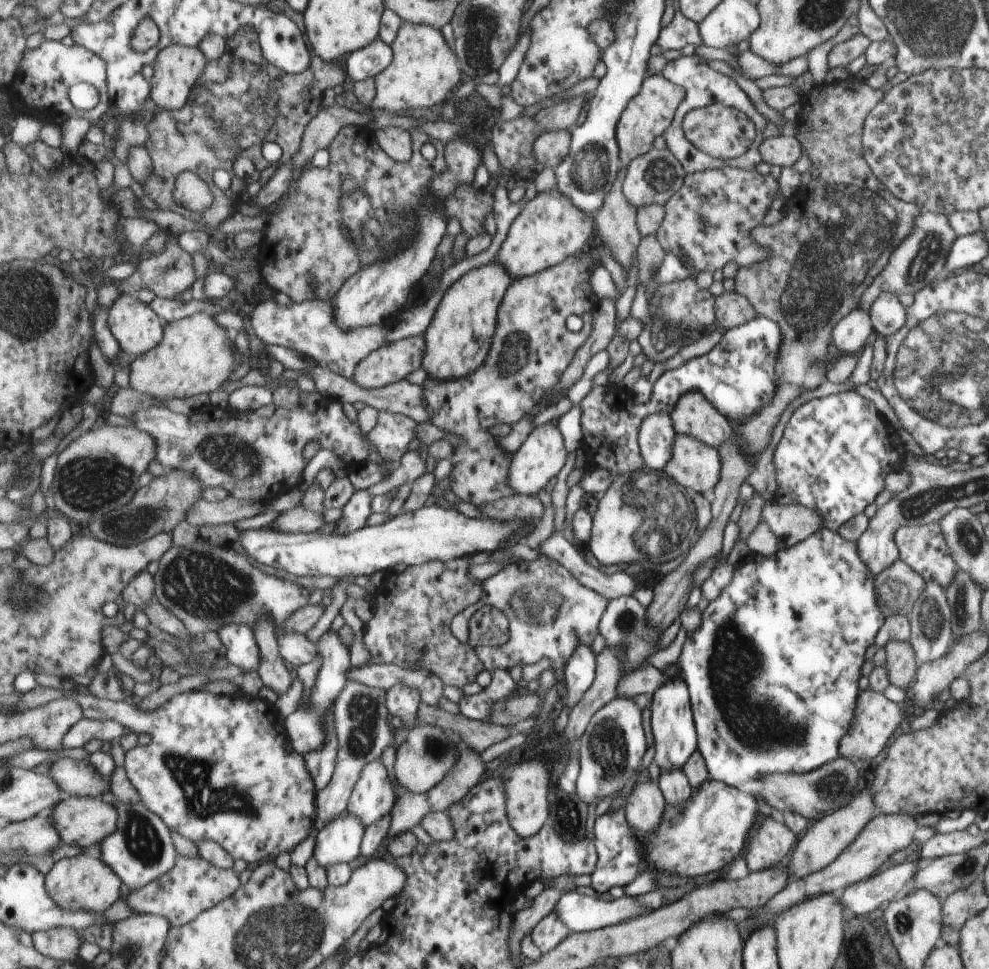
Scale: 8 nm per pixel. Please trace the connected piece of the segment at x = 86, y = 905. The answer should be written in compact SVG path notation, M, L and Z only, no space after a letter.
M80 854L64 858L53 866L47 874L49 895L67 911L90 911L104 915L122 896L121 875L107 863L101 855Z

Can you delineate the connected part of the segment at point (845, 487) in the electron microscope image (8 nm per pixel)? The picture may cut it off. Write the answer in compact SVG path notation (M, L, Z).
M856 391L841 392L823 398L812 399L799 406L793 412L784 429L782 439L777 444L774 454L774 464L777 472L778 486L773 501L778 502L781 505L798 503L806 505L808 508L816 509L823 516L823 526L821 529L826 528L838 531L839 526L842 526L845 522L857 517L870 502L874 502L874 498L884 490L884 478L894 471L902 471L904 463L904 445L900 442L899 435L880 418L880 414L878 414L878 410L874 408L872 401L862 398Z

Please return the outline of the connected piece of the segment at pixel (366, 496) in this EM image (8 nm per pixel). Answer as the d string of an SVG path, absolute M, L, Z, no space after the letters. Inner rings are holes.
M360 489L352 497L343 511L343 517L338 521L336 533L349 535L358 532L358 529L367 525L371 512L372 497L366 489Z

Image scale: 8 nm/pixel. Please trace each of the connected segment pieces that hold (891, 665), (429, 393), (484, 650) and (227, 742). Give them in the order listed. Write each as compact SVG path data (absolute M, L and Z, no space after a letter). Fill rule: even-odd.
M889 640L884 647L889 681L904 689L918 670L913 646L910 641Z
M586 252L581 257L568 257L560 264L544 269L540 273L518 278L509 286L502 305L499 307L496 336L493 338L492 350L488 360L480 365L474 374L449 381L437 381L427 378L423 388L423 403L429 416L429 421L446 433L456 434L462 443L454 448L451 462L451 490L459 498L471 502L474 506L489 504L501 498L515 494L509 485L509 468L512 457L499 445L500 438L492 435L487 425L493 423L516 424L537 405L548 392L558 384L564 371L570 366L576 351L582 346L592 330L592 290L590 290L591 258ZM571 314L580 316L583 320L582 329L578 332L568 330L566 318Z
M544 553L536 560L506 563L494 576L481 581L484 588L480 603L474 609L458 613L451 623L451 630L458 640L476 648L485 669L492 672L496 667L509 671L513 666L534 664L548 658L556 675L569 661L578 644L591 645L599 633L599 622L606 610L608 600L586 588L560 563Z
M192 691L189 693L179 694L174 697L170 702L167 702L164 706L161 706L158 710L145 711L144 709L132 706L126 702L111 701L100 698L99 696L91 694L79 694L78 692L72 692L74 696L80 701L80 704L84 707L85 716L89 719L97 721L118 721L131 732L136 734L144 734L144 732L152 736L152 742L150 745L137 746L135 749L126 753L127 773L132 779L132 782L136 785L136 788L142 795L142 802L146 806L150 807L156 814L159 814L168 826L177 833L190 838L198 846L199 842L203 840L215 840L218 844L222 844L235 859L242 858L246 860L252 868L274 859L280 856L282 852L288 852L288 854L300 844L304 842L306 838L310 836L312 832L312 826L316 826L316 806L318 806L317 796L319 791L317 790L317 783L314 780L313 774L308 770L307 760L305 755L293 751L292 754L288 752L286 748L290 743L290 736L287 732L286 718L284 718L281 710L276 704L270 704L258 696L253 697L248 694L233 694L233 695L217 695L214 696L211 691Z

